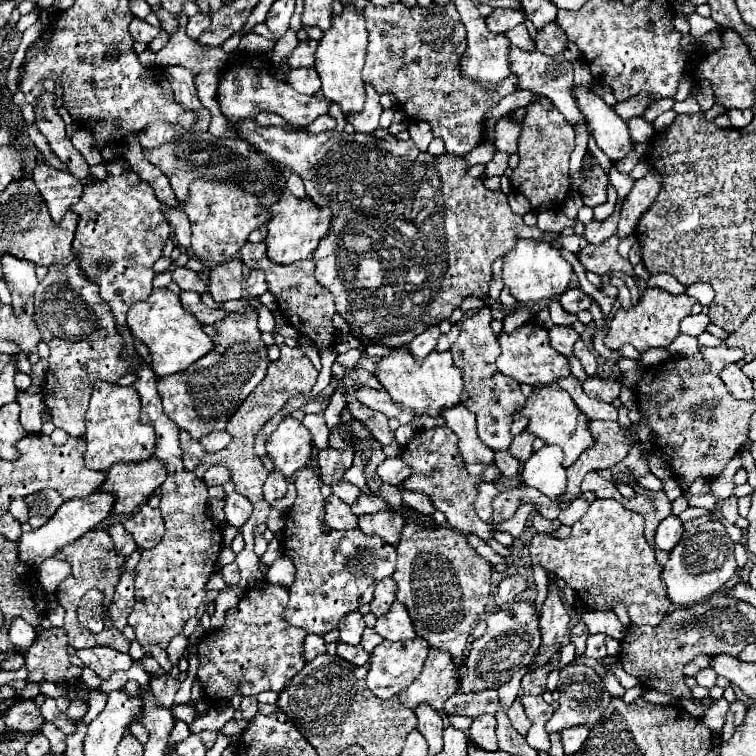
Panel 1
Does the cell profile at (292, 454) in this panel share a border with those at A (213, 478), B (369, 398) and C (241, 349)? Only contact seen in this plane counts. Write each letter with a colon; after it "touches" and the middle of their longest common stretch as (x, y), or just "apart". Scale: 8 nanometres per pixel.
A: apart
B: apart
C: apart

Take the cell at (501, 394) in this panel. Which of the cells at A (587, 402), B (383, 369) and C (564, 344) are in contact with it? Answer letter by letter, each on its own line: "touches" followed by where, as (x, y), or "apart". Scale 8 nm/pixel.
A: apart
B: touches (462, 374)
C: apart

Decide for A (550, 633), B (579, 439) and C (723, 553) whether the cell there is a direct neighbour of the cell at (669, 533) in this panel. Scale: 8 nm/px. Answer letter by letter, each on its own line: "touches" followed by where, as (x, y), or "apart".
A: apart
B: apart
C: touches (677, 543)

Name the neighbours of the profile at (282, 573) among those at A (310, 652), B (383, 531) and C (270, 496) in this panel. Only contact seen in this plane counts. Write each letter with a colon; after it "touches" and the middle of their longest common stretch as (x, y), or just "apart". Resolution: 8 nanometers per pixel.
A: apart
B: apart
C: apart

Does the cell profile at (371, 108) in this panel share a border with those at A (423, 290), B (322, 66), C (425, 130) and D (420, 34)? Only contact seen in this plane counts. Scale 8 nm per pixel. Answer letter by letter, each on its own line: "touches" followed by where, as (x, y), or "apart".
A: touches (363, 133)
B: touches (363, 102)
C: apart
D: touches (373, 88)

